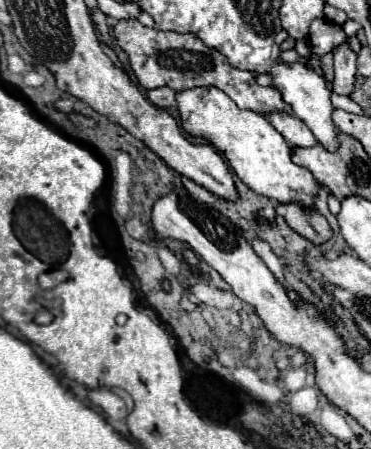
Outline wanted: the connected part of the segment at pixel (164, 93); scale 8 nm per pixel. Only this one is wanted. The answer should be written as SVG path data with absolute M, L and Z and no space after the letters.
M161 86L161 88L153 88L153 90L147 90L147 98L159 106L159 108L175 108L177 102L175 102L175 90L167 88L167 86Z

